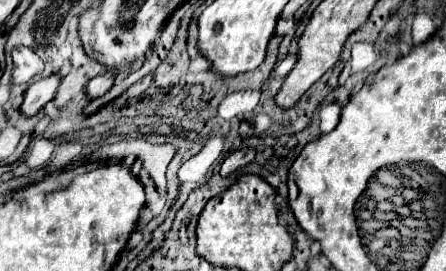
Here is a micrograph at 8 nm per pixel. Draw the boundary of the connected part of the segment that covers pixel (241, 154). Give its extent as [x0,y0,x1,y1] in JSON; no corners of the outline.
[221,147,255,177]

